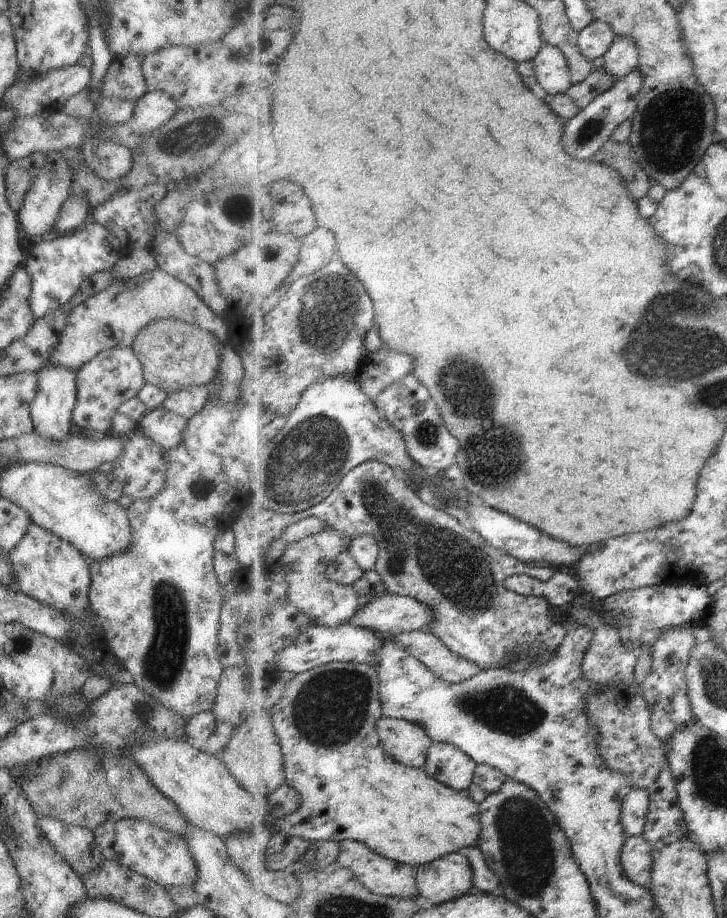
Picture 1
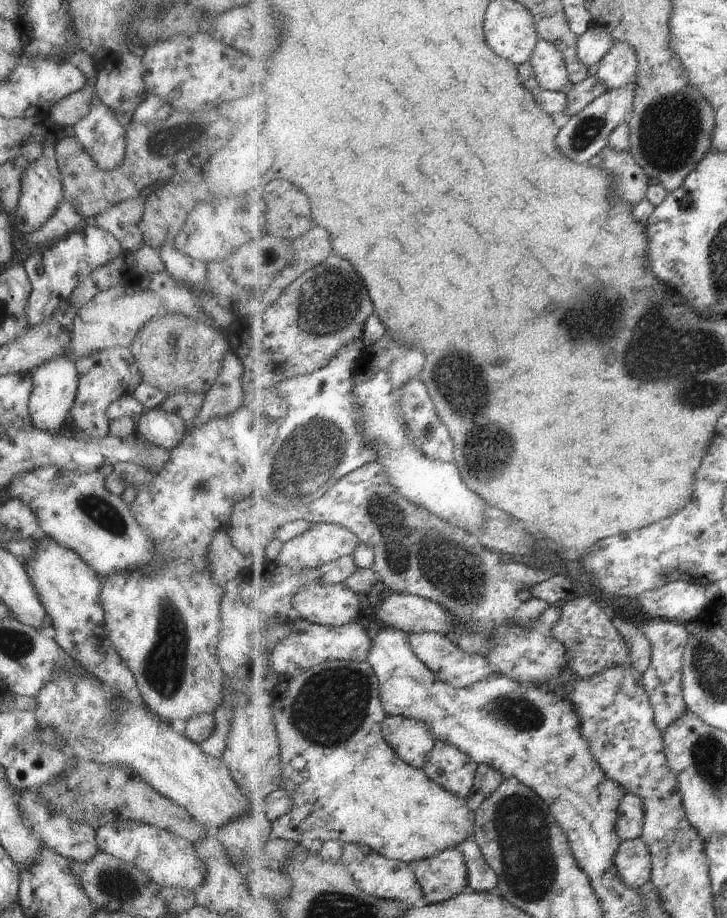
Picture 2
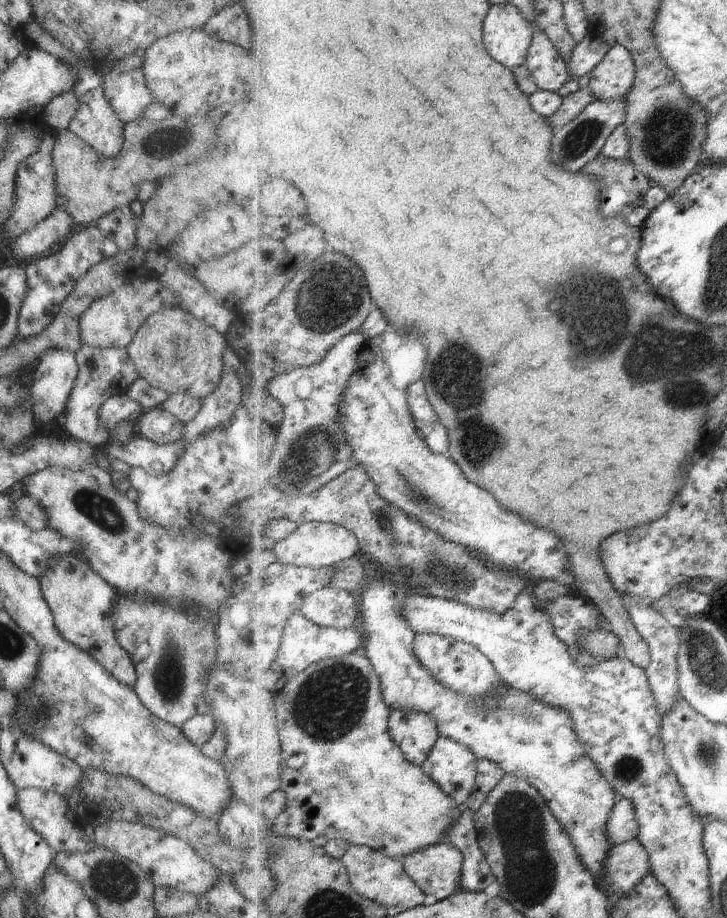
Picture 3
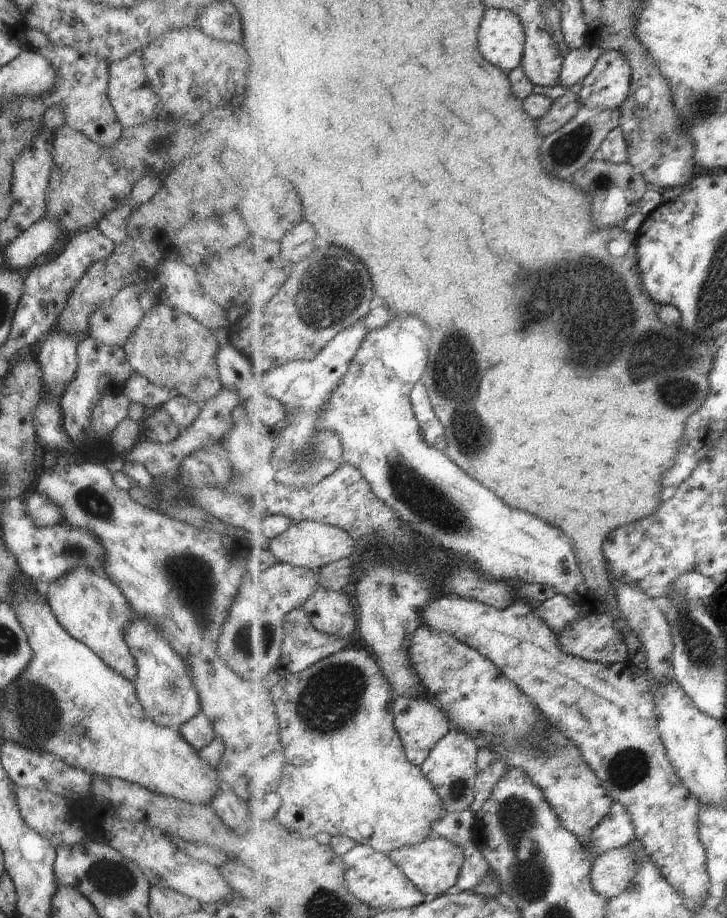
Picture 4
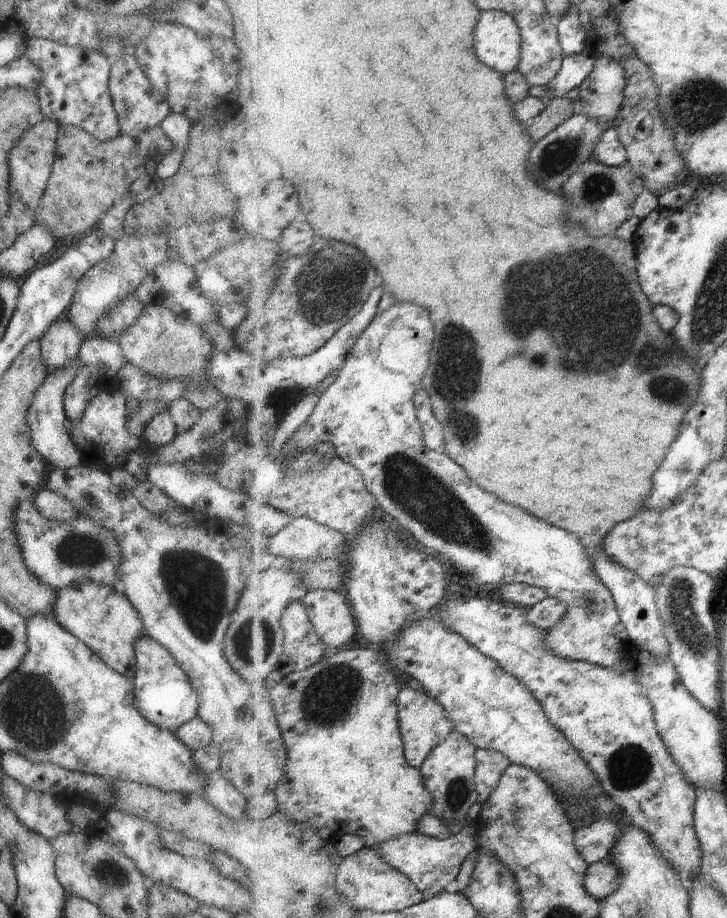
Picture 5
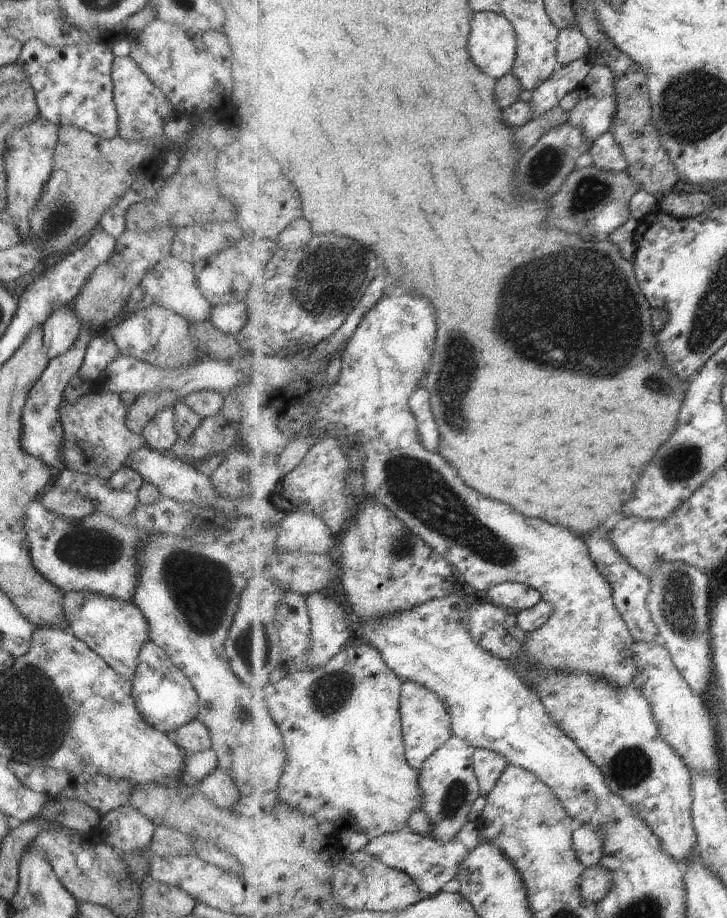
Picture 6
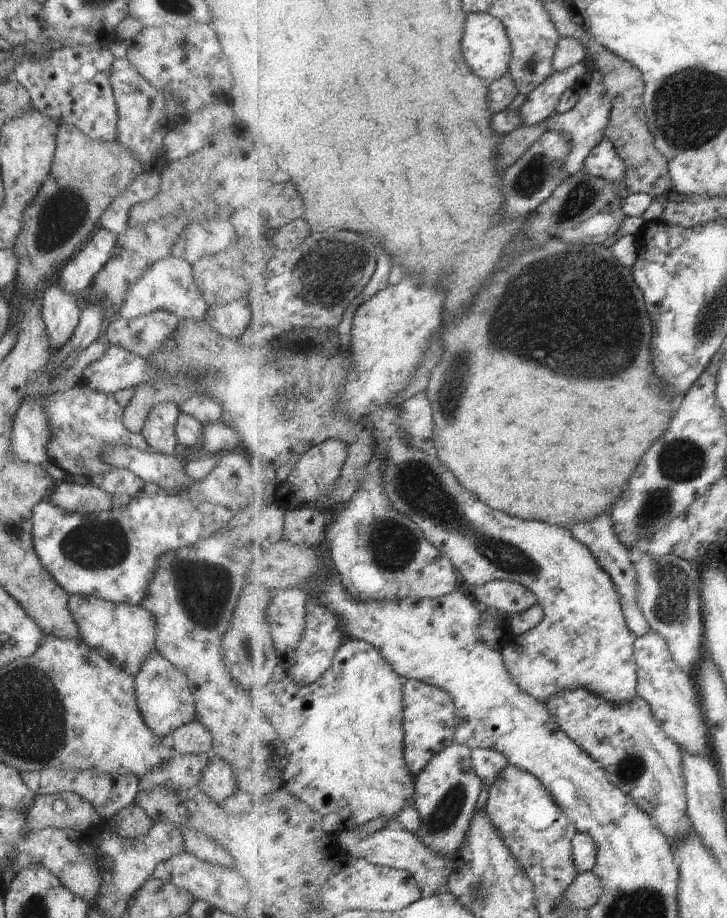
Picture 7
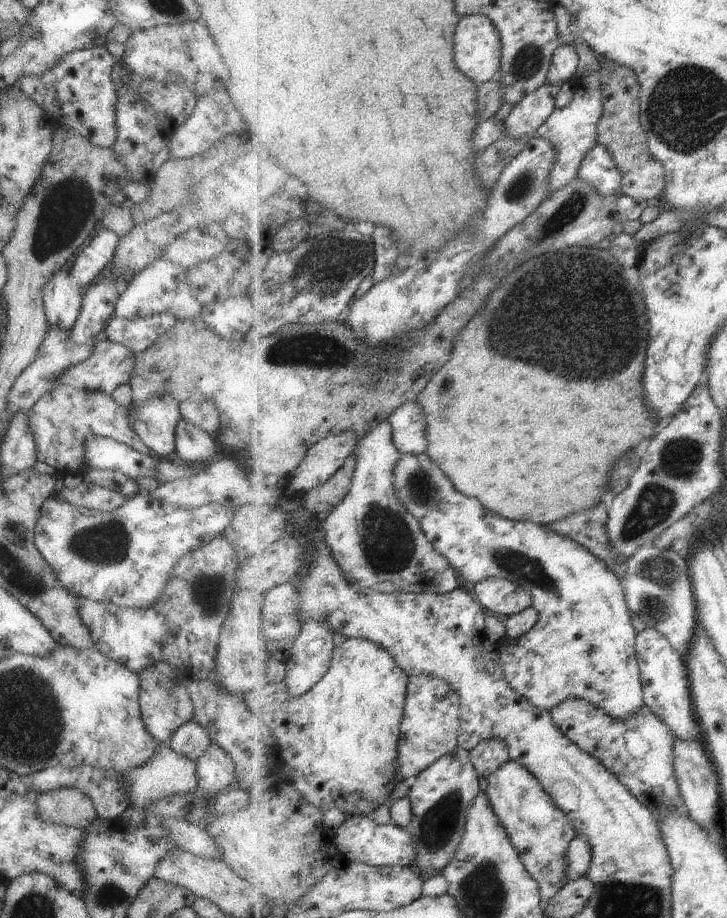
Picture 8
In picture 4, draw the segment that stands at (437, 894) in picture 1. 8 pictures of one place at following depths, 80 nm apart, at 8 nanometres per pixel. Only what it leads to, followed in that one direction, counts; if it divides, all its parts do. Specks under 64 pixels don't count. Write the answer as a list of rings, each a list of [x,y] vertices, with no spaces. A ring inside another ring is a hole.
[[[437,835],[430,836],[421,844],[404,846],[399,850],[394,850],[388,855],[424,893],[433,896],[433,898],[450,894],[450,890],[458,883],[466,859],[463,847]]]

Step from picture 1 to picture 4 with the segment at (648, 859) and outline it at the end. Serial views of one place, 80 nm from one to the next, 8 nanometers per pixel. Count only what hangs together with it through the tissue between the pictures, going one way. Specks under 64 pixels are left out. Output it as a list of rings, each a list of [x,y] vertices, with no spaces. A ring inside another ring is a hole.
[[[630,846],[619,847],[604,852],[594,860],[591,882],[600,895],[612,899],[632,886],[638,868],[638,858]]]

